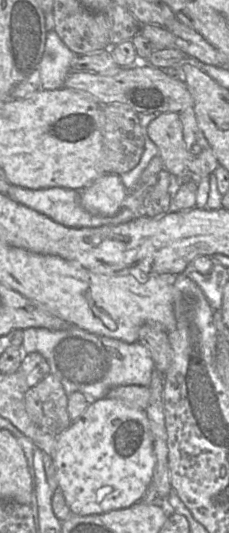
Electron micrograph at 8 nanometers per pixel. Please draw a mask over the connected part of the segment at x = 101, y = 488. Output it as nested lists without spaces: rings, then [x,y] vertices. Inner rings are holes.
[[[104,397],[89,404],[85,412],[56,438],[53,454],[58,486],[74,515],[88,516],[123,509],[139,502],[152,483],[155,466],[152,433],[145,410]]]

